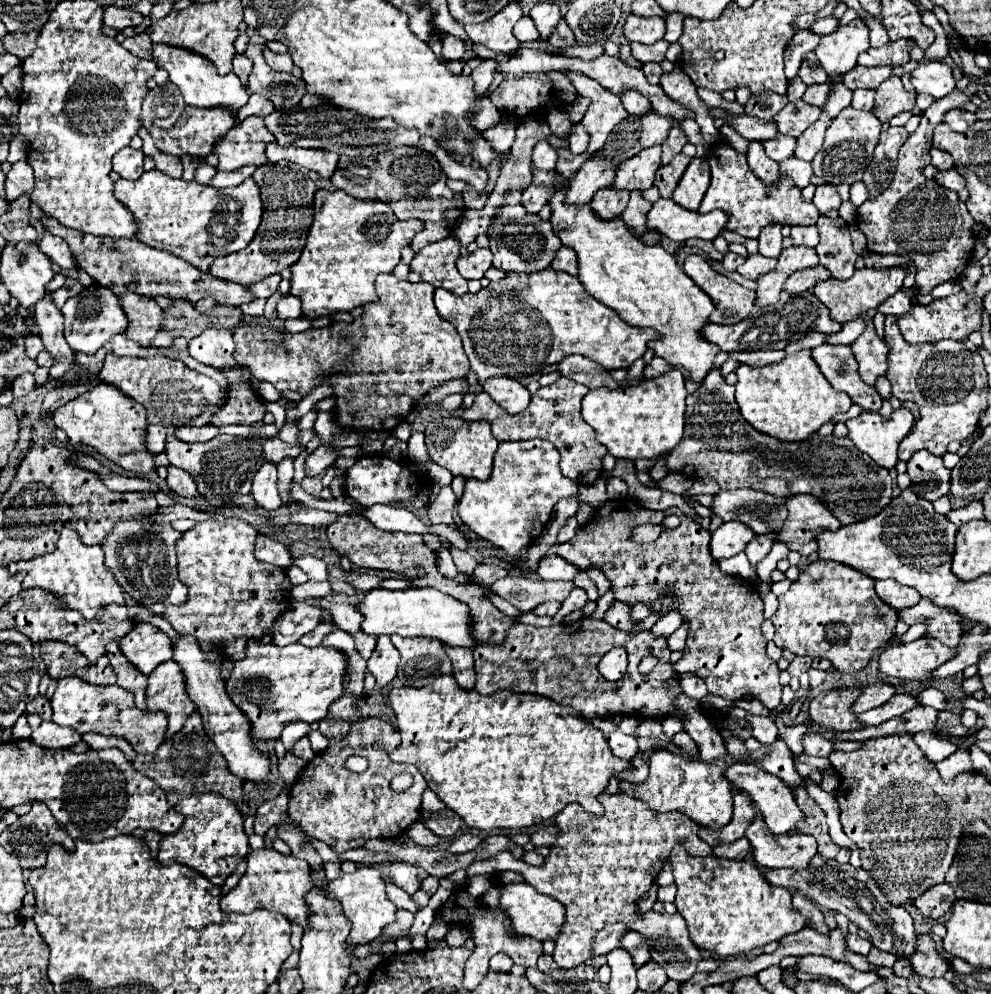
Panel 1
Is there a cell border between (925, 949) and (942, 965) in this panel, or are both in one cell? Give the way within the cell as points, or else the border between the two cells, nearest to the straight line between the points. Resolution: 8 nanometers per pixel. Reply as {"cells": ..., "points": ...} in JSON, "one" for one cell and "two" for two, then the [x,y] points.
{"cells":"one","points":[[933,958]]}

